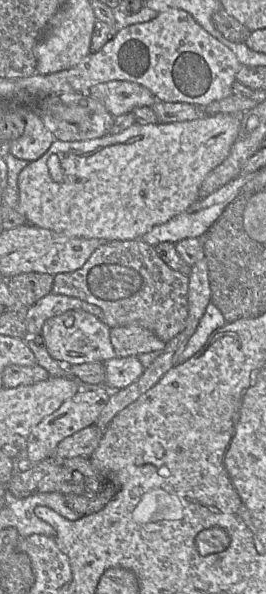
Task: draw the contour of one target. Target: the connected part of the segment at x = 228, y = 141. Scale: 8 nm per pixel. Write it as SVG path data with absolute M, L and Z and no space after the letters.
M215 114L206 115L197 120L168 124L140 125L135 123L120 133L109 133L101 138L86 141L59 141L52 143L48 151L39 159L29 162L18 176L19 211L26 219L27 224L51 230L67 237L97 238L103 241L136 240L154 226L161 225L185 211L199 199L199 189L205 177L230 154L231 148L237 139L240 129L240 115Z

